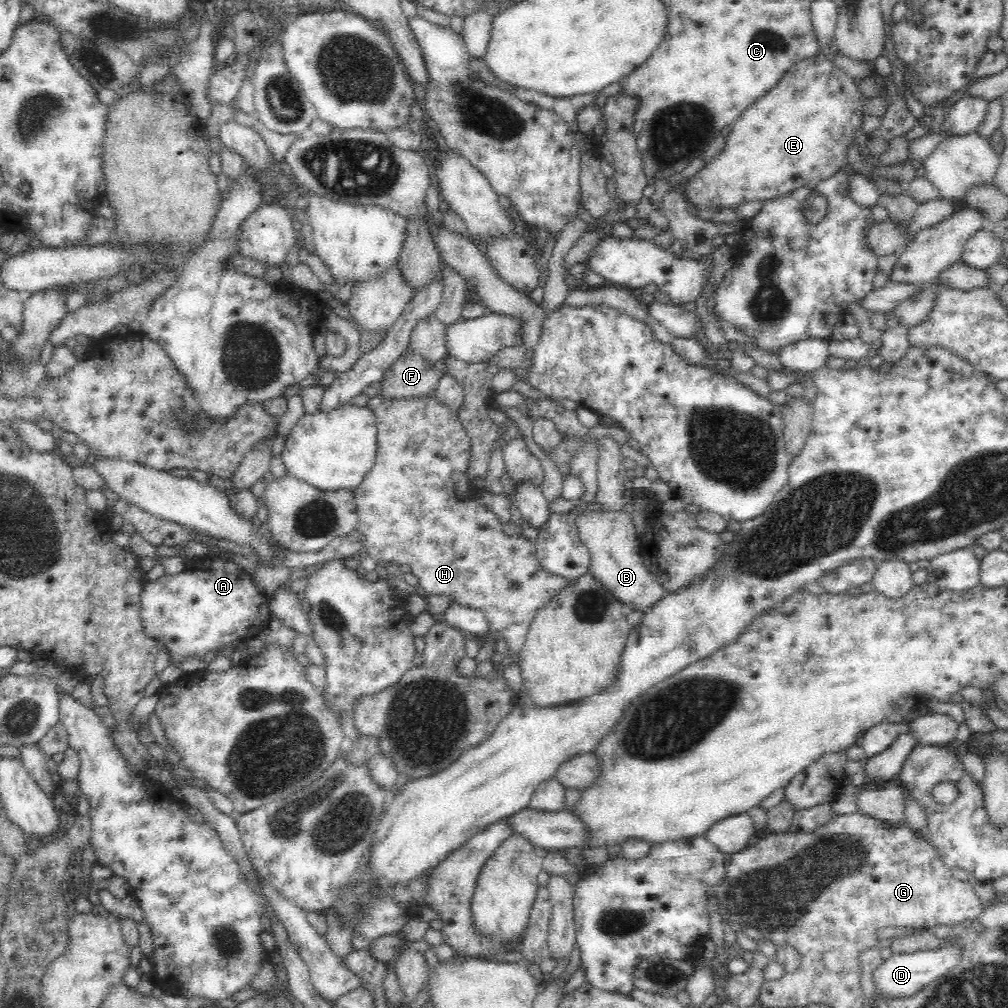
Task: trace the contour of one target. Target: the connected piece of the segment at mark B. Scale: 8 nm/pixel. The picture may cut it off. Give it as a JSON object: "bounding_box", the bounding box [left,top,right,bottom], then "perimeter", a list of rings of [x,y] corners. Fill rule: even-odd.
{"bounding_box":[569,506,665,612],"perimeter":[[[575,506],[569,512],[574,520],[578,536],[584,546],[589,550],[590,564],[589,571],[594,575],[619,600],[627,609],[641,610],[649,612],[665,596],[665,588],[651,574],[651,570],[644,565],[644,555],[641,552],[641,541],[636,537],[635,526],[633,524],[632,511],[612,510],[594,511],[584,508],[582,511]]]}

